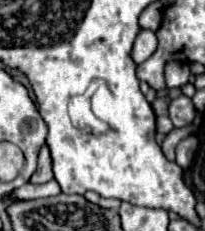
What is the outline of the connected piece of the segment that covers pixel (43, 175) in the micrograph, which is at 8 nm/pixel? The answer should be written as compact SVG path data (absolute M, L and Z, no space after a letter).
M43 146L39 152L39 162L37 162L37 170L31 176L33 184L45 184L53 180L53 170L51 170L51 156L49 156L49 148Z

